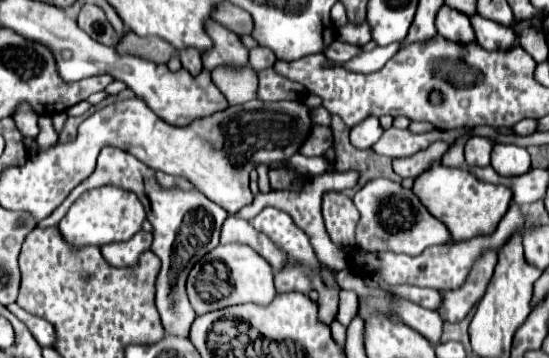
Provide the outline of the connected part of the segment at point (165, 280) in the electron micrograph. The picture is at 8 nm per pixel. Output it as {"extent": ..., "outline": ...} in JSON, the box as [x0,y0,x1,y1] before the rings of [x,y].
{"extent":[38,147,228,335],"outline":[[[104,147],[100,151],[96,171],[82,185],[78,185],[50,217],[40,221],[38,227],[58,225],[60,219],[70,209],[70,205],[84,191],[94,189],[94,187],[102,187],[102,185],[116,185],[127,191],[134,191],[140,201],[144,203],[146,213],[148,213],[148,221],[154,227],[152,251],[162,261],[162,271],[160,271],[158,281],[156,281],[156,307],[158,307],[158,313],[160,313],[161,323],[166,331],[170,331],[174,335],[188,335],[196,313],[190,307],[190,301],[186,297],[186,287],[184,287],[186,285],[186,275],[188,275],[190,267],[196,261],[202,259],[202,255],[206,255],[208,251],[212,251],[218,245],[220,227],[222,227],[224,219],[228,217],[228,213],[220,205],[214,205],[198,189],[190,189],[190,191],[184,191],[184,189],[178,189],[178,187],[164,189],[158,183],[156,173],[150,167],[146,167],[142,161],[138,161],[134,155],[130,155],[128,151],[122,151],[118,147]]]}

